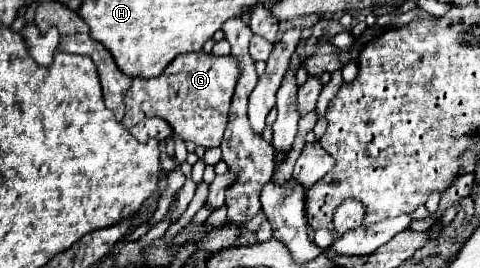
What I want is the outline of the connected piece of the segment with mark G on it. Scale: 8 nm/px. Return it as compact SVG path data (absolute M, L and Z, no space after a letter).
M187 53L175 57L159 77L149 81L133 81L131 91L125 97L123 125L127 129L141 123L145 117L165 119L183 141L193 141L203 147L219 147L227 117L229 101L233 97L241 67L237 57L215 57L211 53Z

